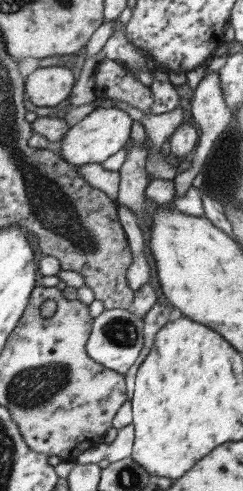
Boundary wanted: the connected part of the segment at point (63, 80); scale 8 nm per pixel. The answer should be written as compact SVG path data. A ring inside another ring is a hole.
M65 66L40 67L24 80L24 96L36 107L54 107L69 96L74 80Z

